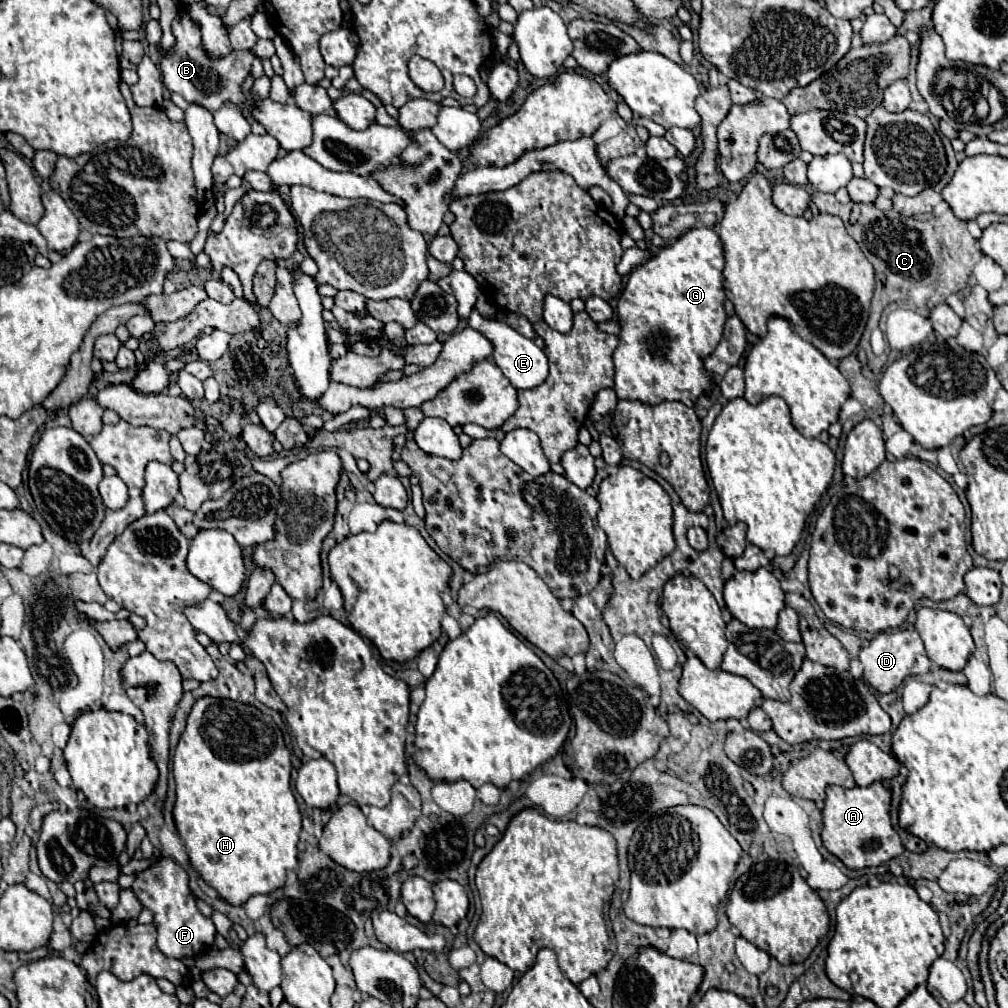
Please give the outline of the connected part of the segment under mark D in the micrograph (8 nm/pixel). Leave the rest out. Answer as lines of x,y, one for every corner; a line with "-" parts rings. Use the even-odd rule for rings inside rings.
897,629
897,631
891,631
891,633
879,633
865,647
861,647
859,661
863,665
865,681
873,689
877,689
879,693
891,693
903,683
905,677
923,675
931,667
931,661
925,653
923,641
921,641
919,633
913,631
913,629

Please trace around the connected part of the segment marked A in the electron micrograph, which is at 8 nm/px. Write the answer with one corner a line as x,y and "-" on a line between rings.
871,783
867,787
839,787
827,785
825,789
825,805
823,805
823,831
821,839
829,853
839,857
849,869
867,869
881,865
893,857
899,857
905,847
891,825
889,807
891,793
879,783

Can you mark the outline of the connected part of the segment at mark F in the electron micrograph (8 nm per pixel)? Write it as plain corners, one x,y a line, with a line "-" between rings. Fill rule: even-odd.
161,857
157,863
153,863
149,869
141,871
135,877
133,891
143,903
143,907
151,909
155,915
153,925
157,927
157,947
167,955
167,957
195,957
203,949
211,947
215,941
215,925
209,917
205,917
197,903
195,897
189,889
189,877
181,865
177,865
171,857

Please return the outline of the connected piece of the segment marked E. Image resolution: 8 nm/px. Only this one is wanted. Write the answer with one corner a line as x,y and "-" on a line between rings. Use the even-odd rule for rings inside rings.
473,307
473,313
469,317
469,327
473,327
479,333
483,333
491,341
491,345
493,345
491,359
503,371
503,375
511,381
511,385
515,389
531,389
531,387
537,387
537,385
541,385
545,381
547,369
549,369
545,353
531,339
523,337
513,327
509,327
503,319
499,319
497,315
491,315
491,317
481,315
477,311
477,307

